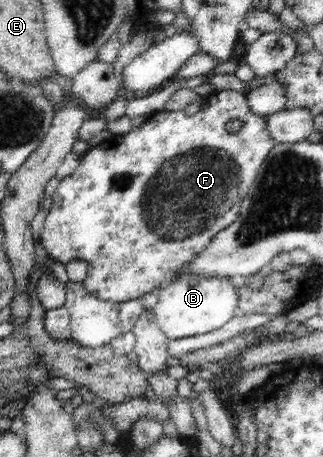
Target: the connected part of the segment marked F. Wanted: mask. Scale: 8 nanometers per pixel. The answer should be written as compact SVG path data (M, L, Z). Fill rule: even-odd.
M221 90L213 92L205 98L202 107L193 115L185 114L184 110L167 112L165 110L148 116L146 121L138 127L131 127L124 135L113 135L109 140L101 141L97 146L89 148L80 158L78 168L72 174L59 181L56 191L52 194L53 201L45 219L40 238L43 246L48 252L48 258L53 258L65 264L73 259L85 260L88 271L84 285L96 298L108 302L128 302L129 300L141 299L145 294L156 292L161 284L169 282L187 262L191 262L207 244L219 234L223 228L227 228L231 222L235 222L241 208L241 202L245 192L249 190L263 162L271 153L276 143L267 133L267 117L256 115L246 98L246 94L235 92L235 90ZM239 119L243 121L243 128L237 134L231 134L226 127L230 120Z

